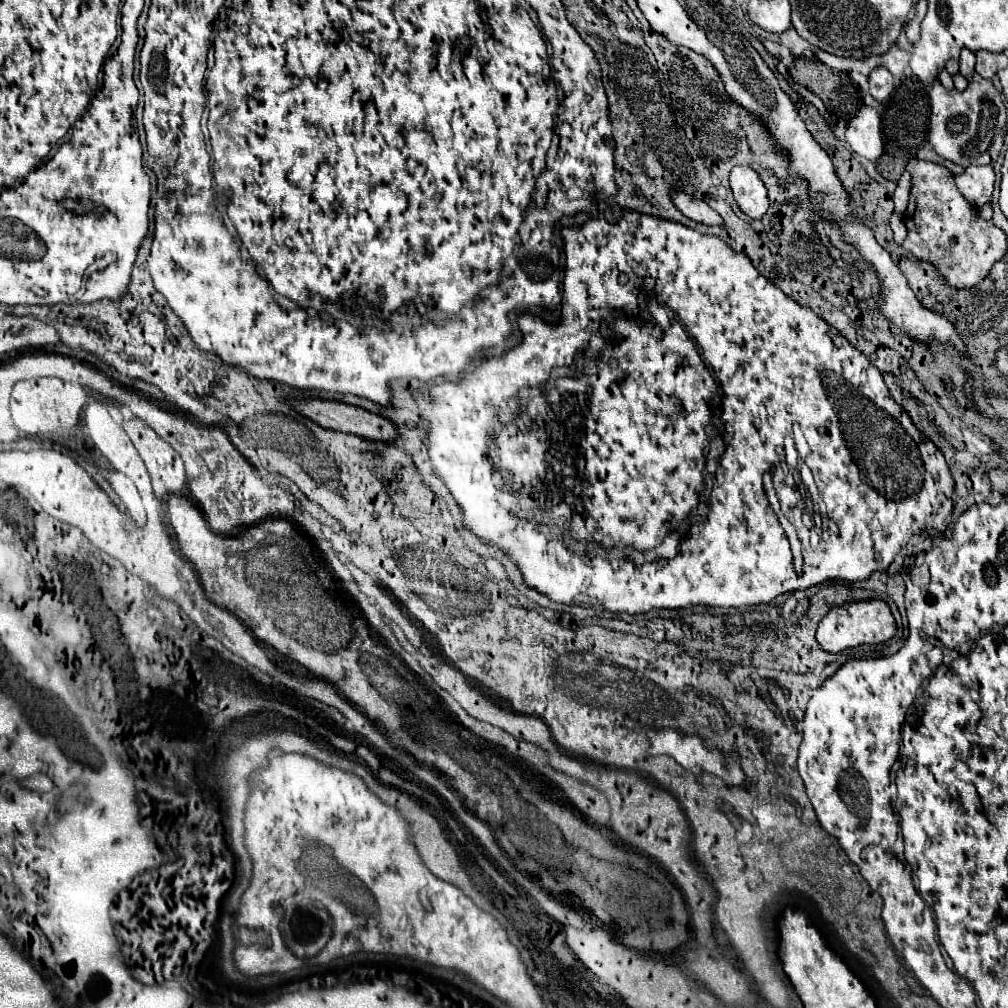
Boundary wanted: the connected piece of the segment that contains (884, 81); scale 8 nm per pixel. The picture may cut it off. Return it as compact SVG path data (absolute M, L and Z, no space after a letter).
M878 67L870 73L870 95L876 99L876 101L888 101L890 93L894 91L894 77L888 69L884 67Z

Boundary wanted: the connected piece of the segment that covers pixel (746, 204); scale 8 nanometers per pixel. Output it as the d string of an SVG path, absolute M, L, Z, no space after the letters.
M738 165L730 171L730 189L742 213L752 219L762 219L768 211L768 193L758 173L746 165Z

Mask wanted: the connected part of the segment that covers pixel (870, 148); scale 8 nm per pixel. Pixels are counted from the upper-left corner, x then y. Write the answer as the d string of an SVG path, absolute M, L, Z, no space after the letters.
M862 107L858 115L848 123L846 141L850 149L870 161L876 161L884 153L880 115L872 107Z

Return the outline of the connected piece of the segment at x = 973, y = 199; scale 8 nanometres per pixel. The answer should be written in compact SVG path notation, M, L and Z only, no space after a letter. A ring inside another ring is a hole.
M972 165L960 175L952 175L960 195L974 207L990 203L994 189L994 169L990 165Z

